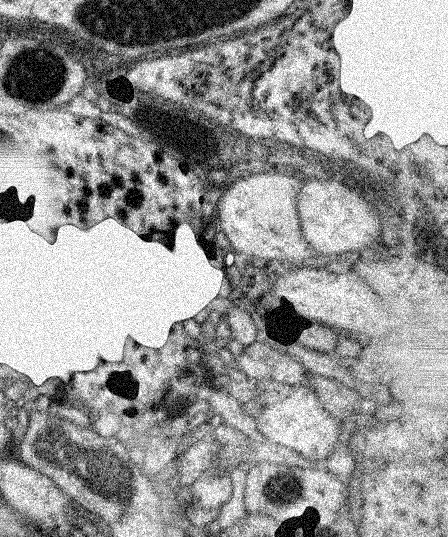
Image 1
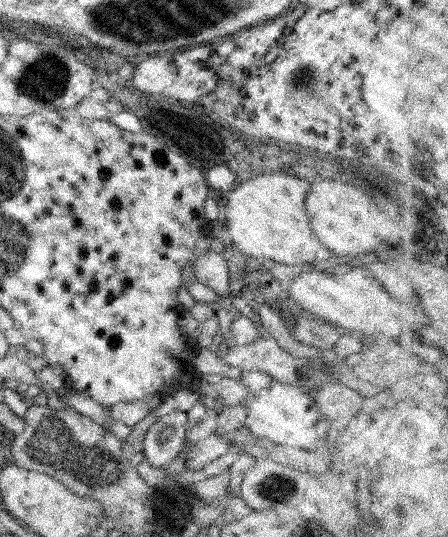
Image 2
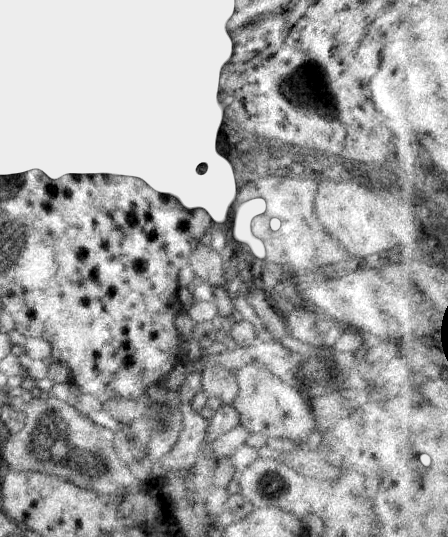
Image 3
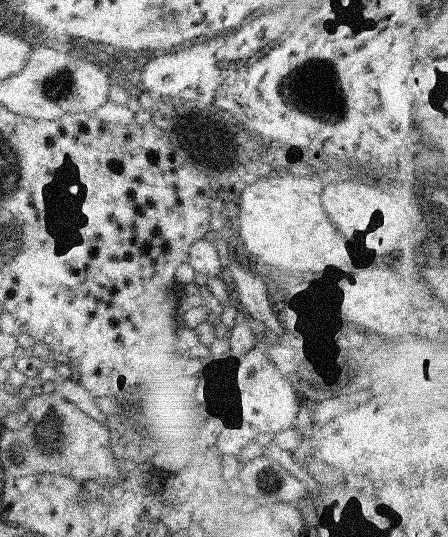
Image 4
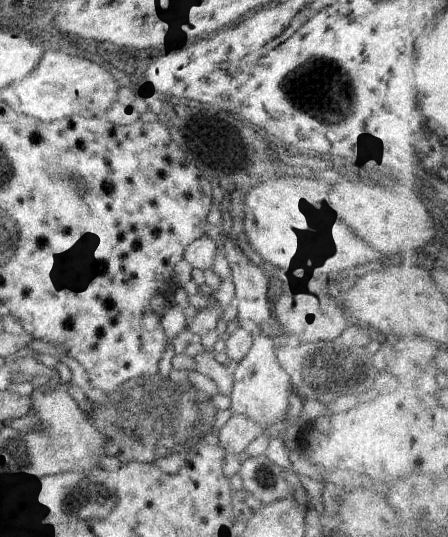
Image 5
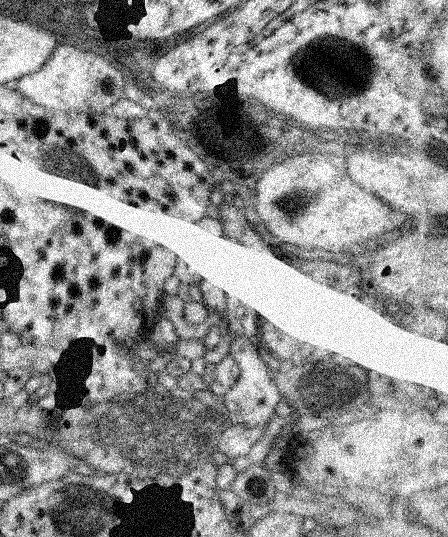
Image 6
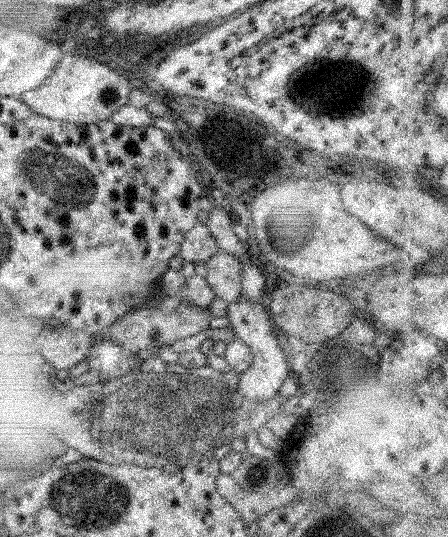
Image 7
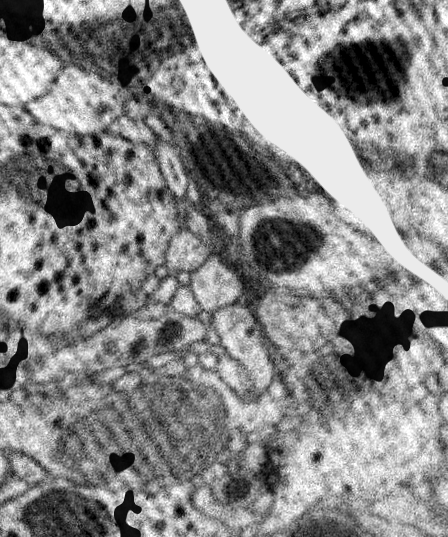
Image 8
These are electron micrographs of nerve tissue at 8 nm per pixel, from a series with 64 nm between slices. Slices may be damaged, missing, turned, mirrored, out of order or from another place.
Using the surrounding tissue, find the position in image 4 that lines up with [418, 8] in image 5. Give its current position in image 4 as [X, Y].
[418, 8]

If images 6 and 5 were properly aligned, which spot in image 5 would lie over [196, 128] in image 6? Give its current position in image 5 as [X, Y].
[193, 135]

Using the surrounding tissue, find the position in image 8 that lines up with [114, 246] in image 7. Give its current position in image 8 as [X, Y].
[102, 256]

